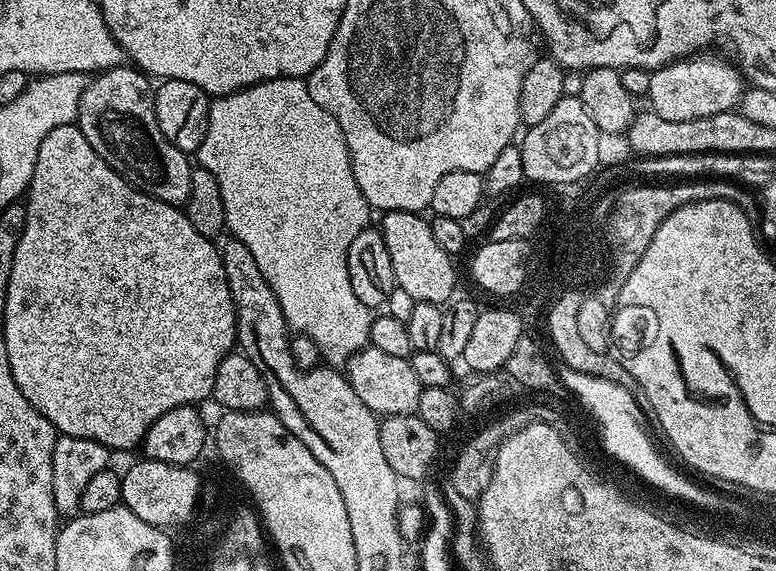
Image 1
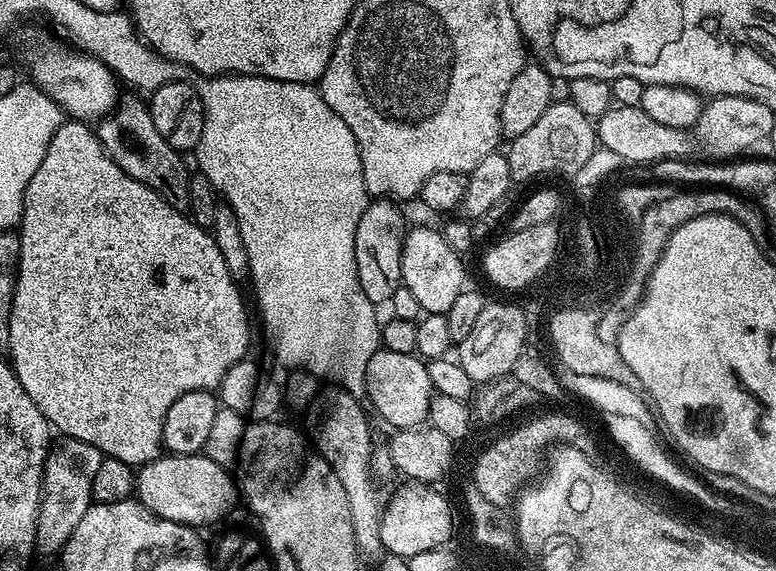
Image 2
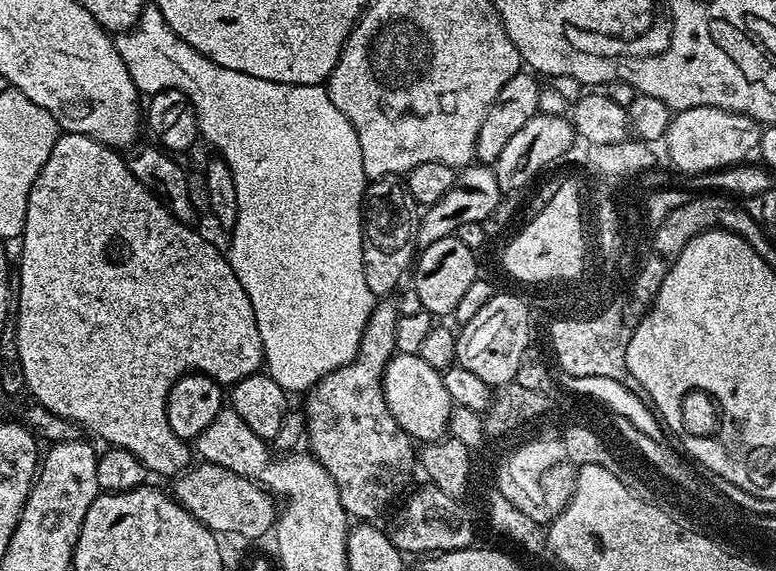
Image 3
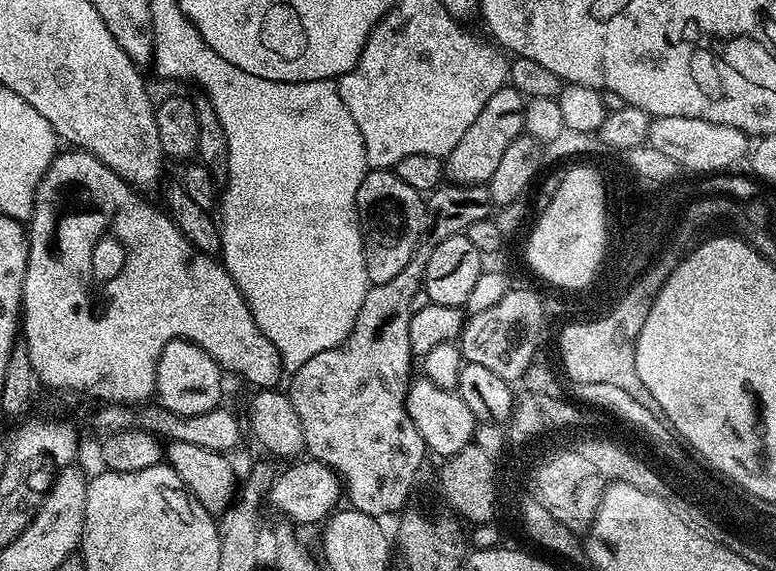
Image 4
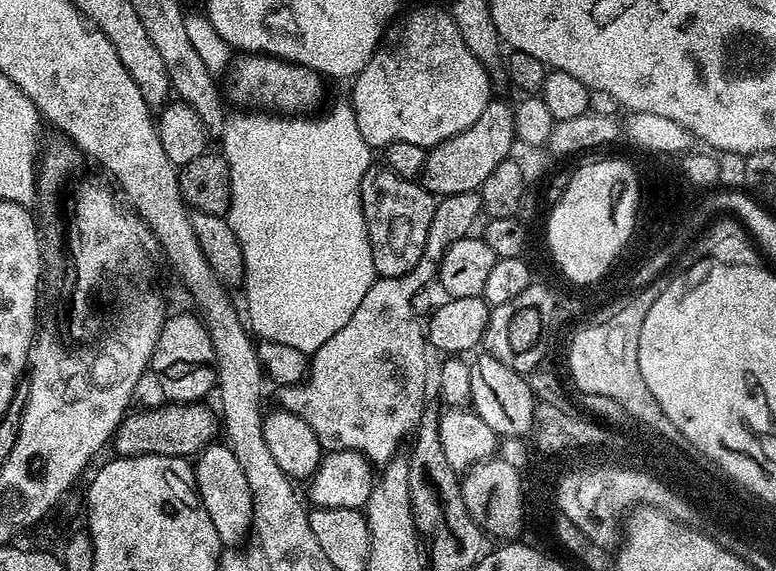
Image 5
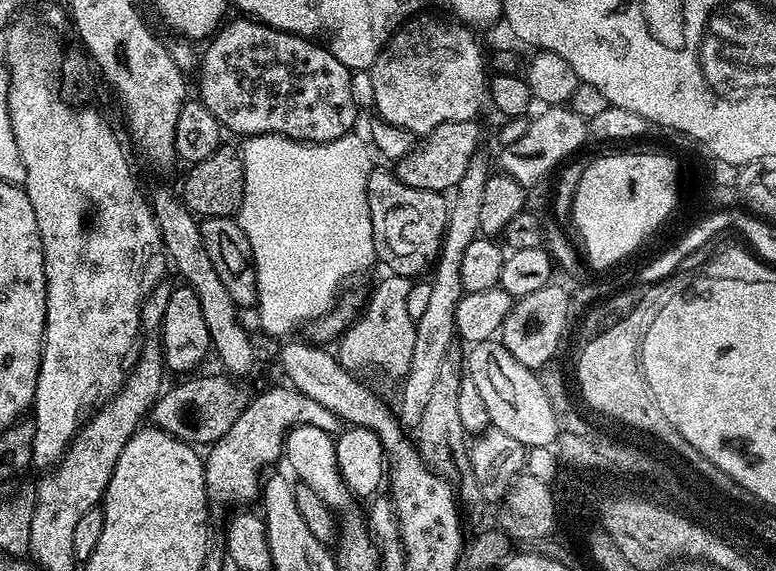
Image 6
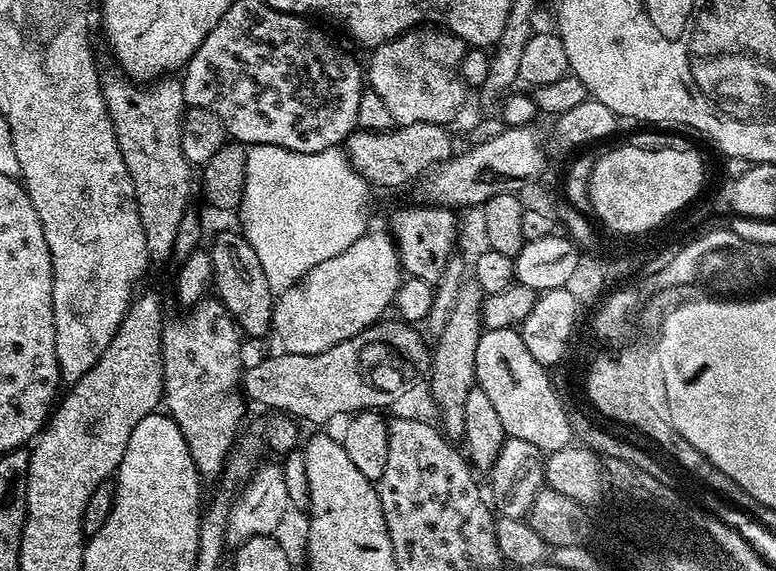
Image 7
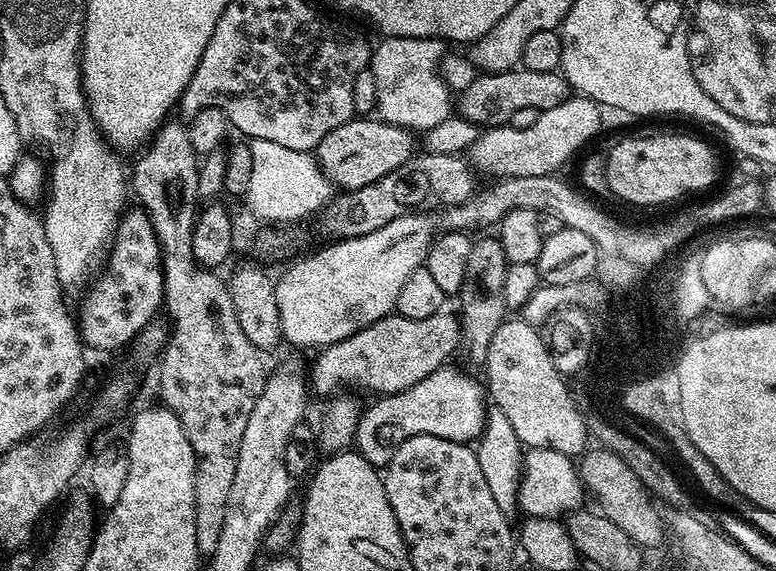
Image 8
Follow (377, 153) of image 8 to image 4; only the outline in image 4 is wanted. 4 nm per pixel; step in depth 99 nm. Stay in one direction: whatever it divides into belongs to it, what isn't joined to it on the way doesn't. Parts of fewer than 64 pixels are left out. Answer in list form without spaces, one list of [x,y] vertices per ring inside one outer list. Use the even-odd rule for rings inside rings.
[[[511,86],[499,88],[494,98],[490,98],[490,102],[482,106],[482,114],[478,114],[474,126],[470,126],[466,134],[462,134],[462,142],[458,142],[458,146],[454,146],[454,150],[447,156],[447,179],[458,184],[487,185],[510,142],[514,142],[525,131],[525,103],[526,98],[518,90]]]

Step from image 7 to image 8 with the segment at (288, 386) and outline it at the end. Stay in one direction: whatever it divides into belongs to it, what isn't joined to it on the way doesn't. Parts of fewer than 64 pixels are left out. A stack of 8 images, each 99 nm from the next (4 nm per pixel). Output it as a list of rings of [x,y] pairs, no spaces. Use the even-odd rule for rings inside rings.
[[[442,310],[438,314],[430,314],[430,318],[406,318],[399,314],[390,316],[383,316],[378,322],[374,322],[370,326],[366,326],[362,330],[358,330],[350,338],[346,338],[342,342],[334,342],[333,344],[326,344],[323,348],[315,353],[316,361],[312,364],[312,380],[310,376],[310,388],[313,393],[316,392],[323,398],[331,398],[337,394],[343,393],[345,390],[359,390],[364,392],[376,392],[372,394],[379,394],[380,396],[392,396],[395,392],[406,390],[410,386],[414,386],[414,382],[422,382],[422,378],[426,378],[426,374],[434,374],[434,370],[445,367],[449,363],[448,360],[452,355],[457,355],[458,347],[460,345],[460,317],[455,311],[448,312],[449,310]]]

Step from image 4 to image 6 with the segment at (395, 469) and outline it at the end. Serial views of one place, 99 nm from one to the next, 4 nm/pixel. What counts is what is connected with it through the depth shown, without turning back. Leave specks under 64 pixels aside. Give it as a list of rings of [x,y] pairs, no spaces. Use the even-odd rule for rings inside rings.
[[[388,274],[385,277],[369,294],[368,301],[362,304],[359,315],[344,329],[335,345],[337,348],[334,348],[334,355],[340,365],[353,374],[361,374],[367,368],[373,368],[374,371],[400,382],[408,375],[410,358],[414,358],[416,321],[410,318],[410,310],[406,307],[406,298],[413,281],[407,276]],[[291,386],[285,388],[268,388],[245,403],[242,414],[207,449],[204,461],[204,485],[208,495],[208,503],[213,509],[224,508],[227,504],[244,506],[247,500],[257,499],[262,488],[260,467],[272,464],[284,454],[284,439],[288,432],[298,426],[318,426],[318,430],[335,433],[338,418],[326,406],[314,402],[306,394],[296,391]]]

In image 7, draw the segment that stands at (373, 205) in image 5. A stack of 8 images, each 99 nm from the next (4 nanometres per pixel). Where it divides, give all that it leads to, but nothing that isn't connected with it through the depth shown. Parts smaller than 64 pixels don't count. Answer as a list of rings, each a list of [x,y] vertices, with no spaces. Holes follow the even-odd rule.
[[[421,203],[421,208],[400,208],[392,216],[390,235],[396,241],[396,253],[400,255],[401,269],[408,276],[422,278],[434,286],[444,277],[446,266],[456,249],[456,216],[450,208],[438,204]]]

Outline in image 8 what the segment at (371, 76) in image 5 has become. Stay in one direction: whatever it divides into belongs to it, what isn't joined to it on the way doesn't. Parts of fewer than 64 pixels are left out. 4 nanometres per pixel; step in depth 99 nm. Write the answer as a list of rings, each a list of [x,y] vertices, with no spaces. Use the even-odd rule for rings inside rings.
[[[390,36],[371,49],[370,67],[378,82],[376,112],[387,124],[397,124],[409,130],[427,130],[438,126],[450,116],[454,96],[440,76],[440,60],[446,53],[443,40]]]

